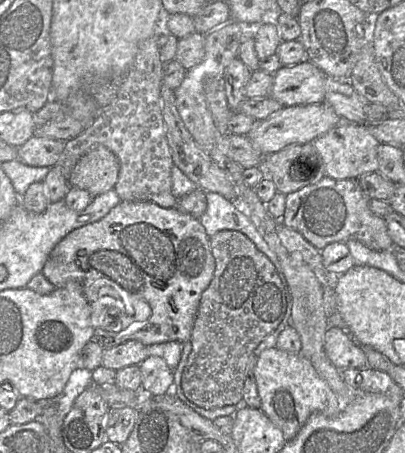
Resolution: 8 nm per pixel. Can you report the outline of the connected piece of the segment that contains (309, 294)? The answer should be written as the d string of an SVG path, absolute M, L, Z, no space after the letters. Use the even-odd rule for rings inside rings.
M275 232L261 235L269 245L270 249L276 254L281 269L290 286L293 305L289 326L292 326L300 336L300 354L311 362L315 370L338 396L341 403L349 403L363 390L357 390L349 386L341 376L342 370L337 369L326 356L324 349L324 335L327 330L327 317L323 305L323 287L325 280L298 255L289 252L281 244Z

